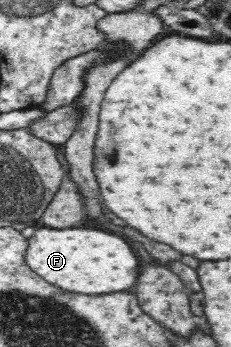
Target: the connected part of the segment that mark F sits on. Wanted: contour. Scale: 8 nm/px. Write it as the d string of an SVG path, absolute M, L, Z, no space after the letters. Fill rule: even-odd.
M88 224L73 228L35 229L24 252L25 264L45 282L73 294L104 295L132 291L139 276L139 262L131 248L115 234L89 230Z

